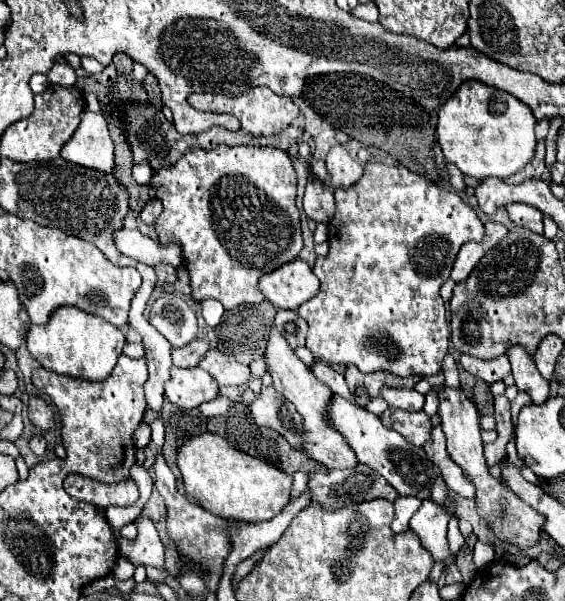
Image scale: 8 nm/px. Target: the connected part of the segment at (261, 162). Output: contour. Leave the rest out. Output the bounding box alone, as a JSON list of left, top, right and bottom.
[150,145,302,309]

